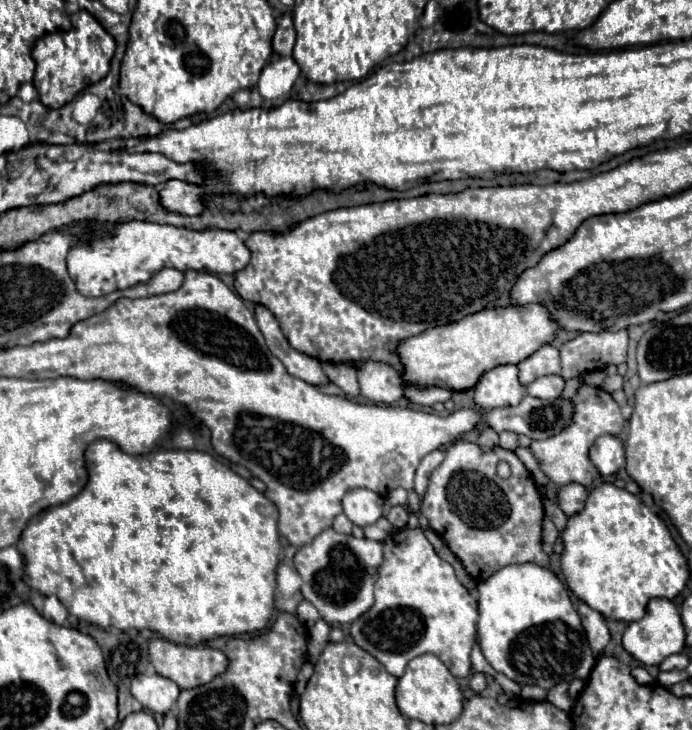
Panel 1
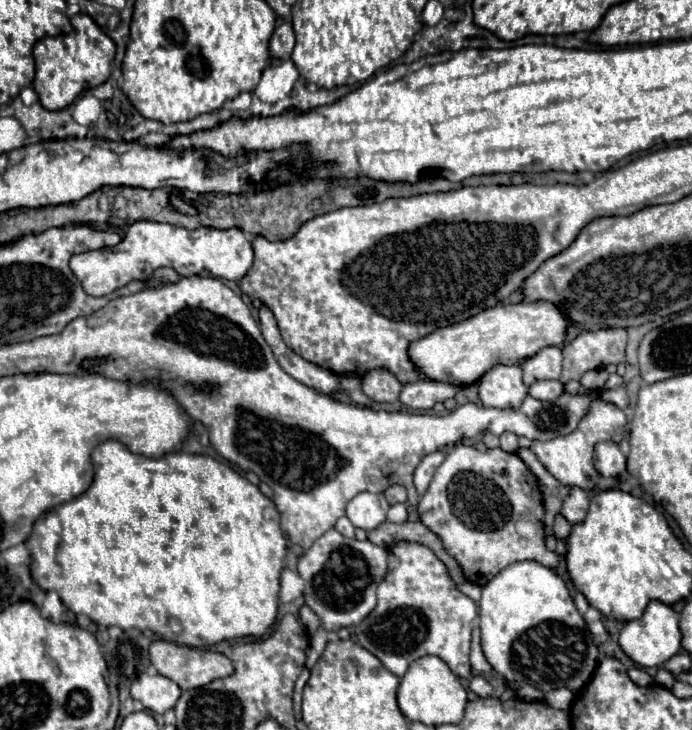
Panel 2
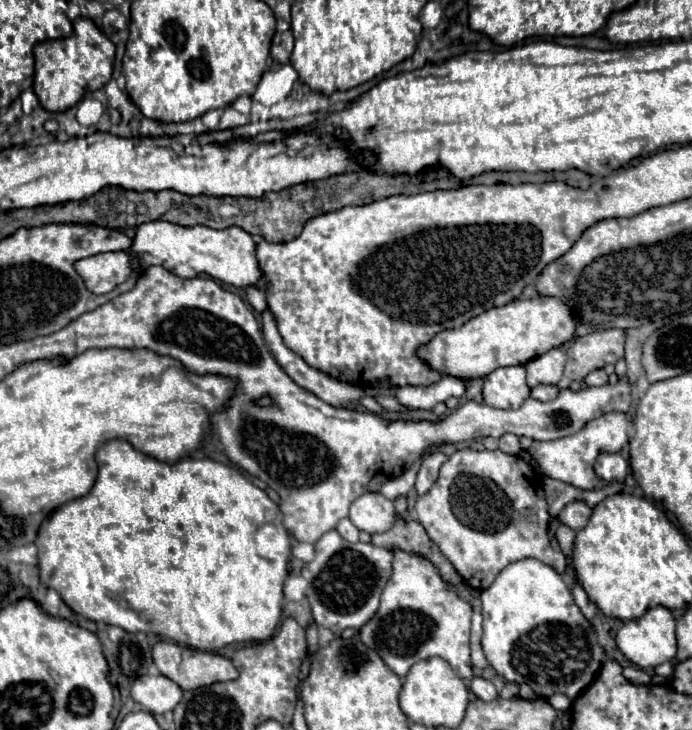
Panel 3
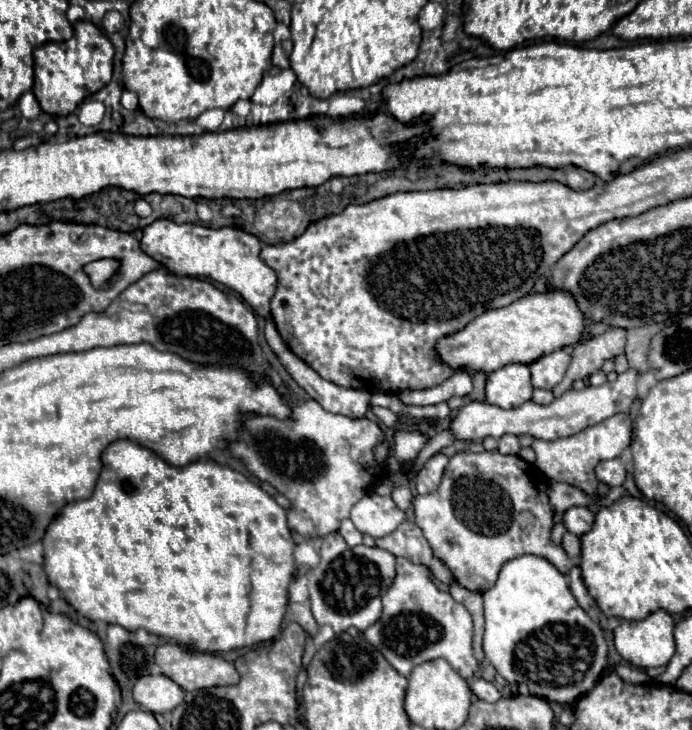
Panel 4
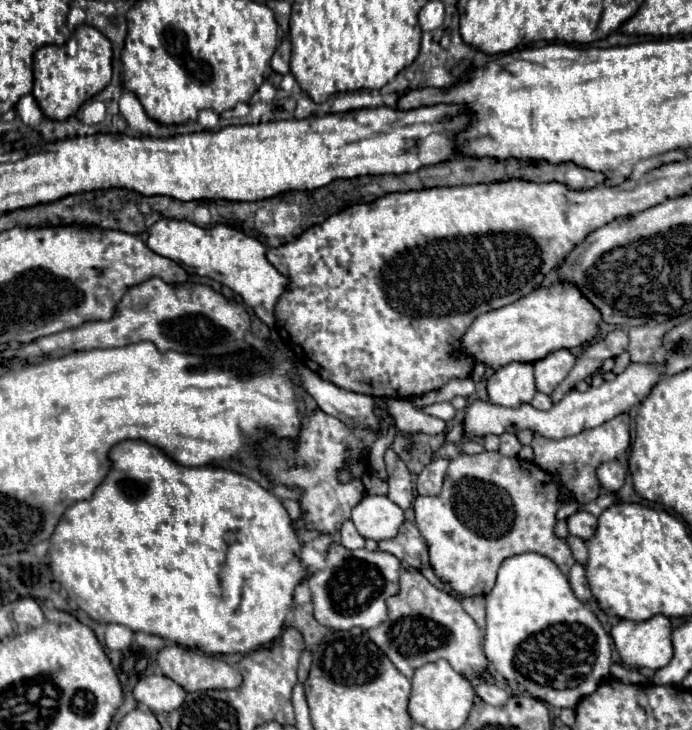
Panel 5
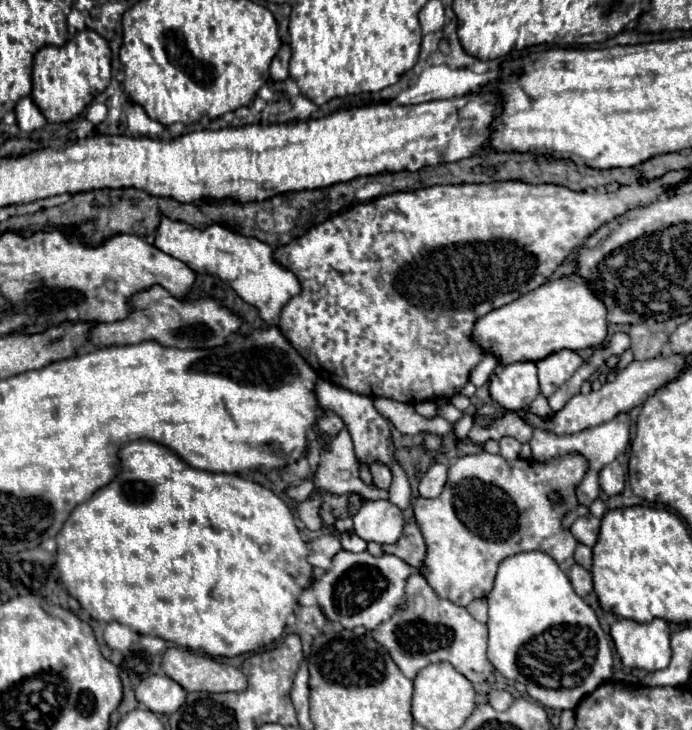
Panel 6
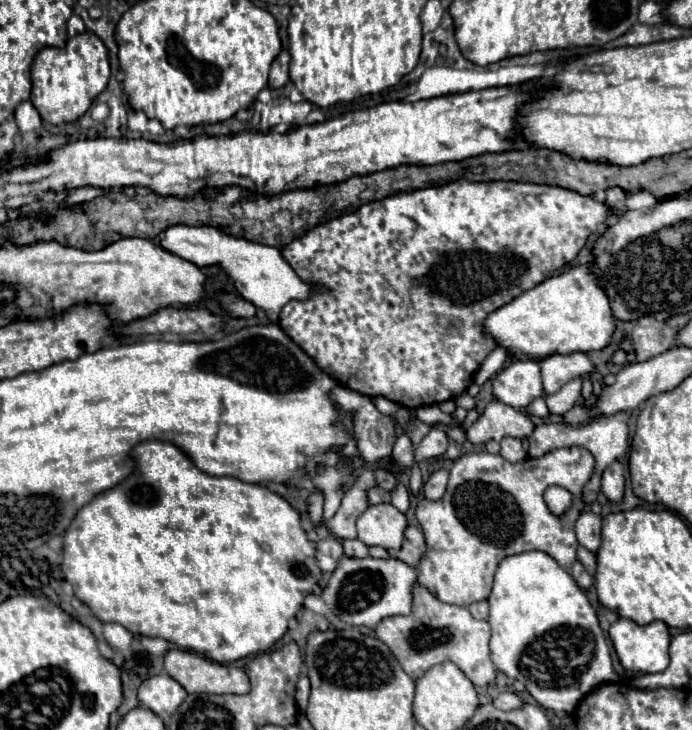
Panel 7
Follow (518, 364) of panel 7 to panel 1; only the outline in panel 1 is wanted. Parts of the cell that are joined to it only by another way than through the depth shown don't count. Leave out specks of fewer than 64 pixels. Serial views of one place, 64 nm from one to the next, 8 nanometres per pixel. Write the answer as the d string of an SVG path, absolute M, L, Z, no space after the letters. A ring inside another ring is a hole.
M496 366L484 372L474 386L474 400L484 410L516 406L524 396L526 388L518 380L518 366Z

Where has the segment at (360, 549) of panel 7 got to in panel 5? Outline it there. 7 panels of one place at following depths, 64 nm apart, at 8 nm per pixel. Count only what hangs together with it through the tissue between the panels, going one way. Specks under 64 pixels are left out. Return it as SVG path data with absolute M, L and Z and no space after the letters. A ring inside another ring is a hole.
M346 520L340 528L340 544L344 544L344 548L348 550L358 550L364 546L364 538L358 534L358 530L350 520Z

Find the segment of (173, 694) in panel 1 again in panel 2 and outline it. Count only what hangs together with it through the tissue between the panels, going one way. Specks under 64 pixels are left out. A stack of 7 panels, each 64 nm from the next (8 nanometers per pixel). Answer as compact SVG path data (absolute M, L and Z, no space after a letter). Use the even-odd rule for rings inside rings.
M140 674L130 688L130 694L134 700L140 700L146 710L154 714L164 714L166 710L172 710L182 694L180 686L174 684L166 676L150 676L150 674Z

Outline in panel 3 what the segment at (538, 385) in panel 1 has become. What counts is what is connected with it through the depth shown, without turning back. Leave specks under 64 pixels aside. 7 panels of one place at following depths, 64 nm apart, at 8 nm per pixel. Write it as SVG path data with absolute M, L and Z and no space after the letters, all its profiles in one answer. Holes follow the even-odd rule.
M536 386L532 388L532 398L540 400L540 402L548 402L554 400L558 396L558 388L556 386Z

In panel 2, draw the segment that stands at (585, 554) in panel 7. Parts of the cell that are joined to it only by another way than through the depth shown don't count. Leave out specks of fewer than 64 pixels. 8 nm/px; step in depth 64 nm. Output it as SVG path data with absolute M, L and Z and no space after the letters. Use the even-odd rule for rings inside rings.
M556 516L556 524L554 524L554 536L558 538L558 540L568 540L568 536L570 536L570 530L572 530L572 526L568 524L568 520L564 518L564 516Z

